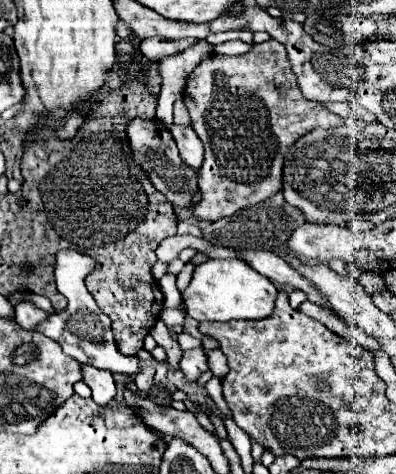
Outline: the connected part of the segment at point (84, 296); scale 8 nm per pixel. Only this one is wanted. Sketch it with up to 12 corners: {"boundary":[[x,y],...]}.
{"boundary":[[59,252],[55,280],[69,300],[39,332],[69,356],[135,378],[137,356],[123,356],[111,320],[83,278],[95,260]]}

